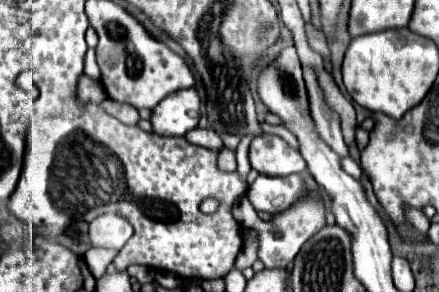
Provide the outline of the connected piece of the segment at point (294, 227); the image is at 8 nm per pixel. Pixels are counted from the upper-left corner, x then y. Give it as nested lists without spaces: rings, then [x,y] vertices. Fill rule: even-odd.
[[[303,176],[305,184],[309,188],[309,194],[299,200],[293,208],[275,214],[271,222],[263,222],[259,220],[257,212],[253,210],[253,204],[247,200],[247,196],[239,196],[239,200],[235,200],[235,204],[231,206],[231,214],[235,214],[235,220],[239,220],[239,224],[247,226],[247,228],[255,228],[261,240],[259,246],[259,260],[265,264],[265,268],[287,268],[289,262],[293,262],[293,258],[297,256],[297,252],[301,250],[301,246],[317,232],[325,226],[325,206],[323,206],[323,196],[315,184],[315,180],[311,176]]]

